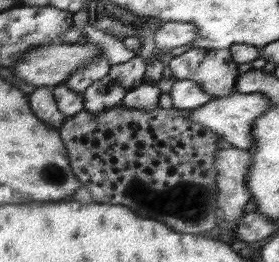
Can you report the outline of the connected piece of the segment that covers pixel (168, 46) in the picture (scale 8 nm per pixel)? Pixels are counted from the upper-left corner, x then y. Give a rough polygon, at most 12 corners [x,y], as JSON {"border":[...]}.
{"border":[[167,21],[157,27],[158,52],[185,46],[198,37],[190,22]]}

